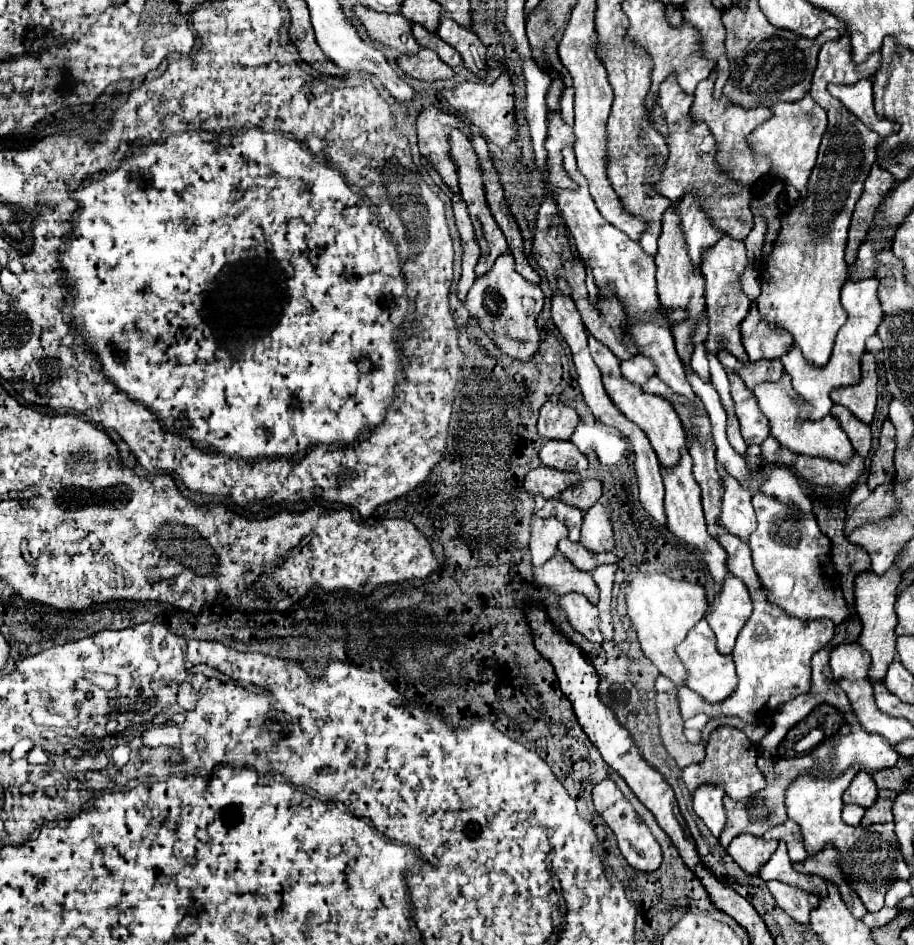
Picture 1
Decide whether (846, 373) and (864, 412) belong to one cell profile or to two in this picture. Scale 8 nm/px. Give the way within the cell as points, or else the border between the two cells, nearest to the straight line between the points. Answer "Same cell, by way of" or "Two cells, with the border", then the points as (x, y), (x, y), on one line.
Two cells, with the border (834, 404), (830, 397), (831, 390), (844, 388), (845, 386), (854, 386), (859, 383), (861, 379), (860, 361), (866, 352)

